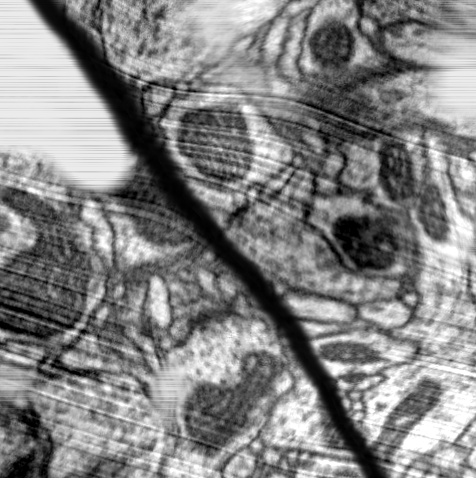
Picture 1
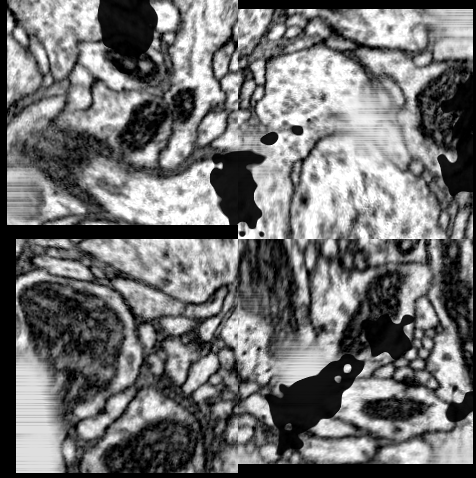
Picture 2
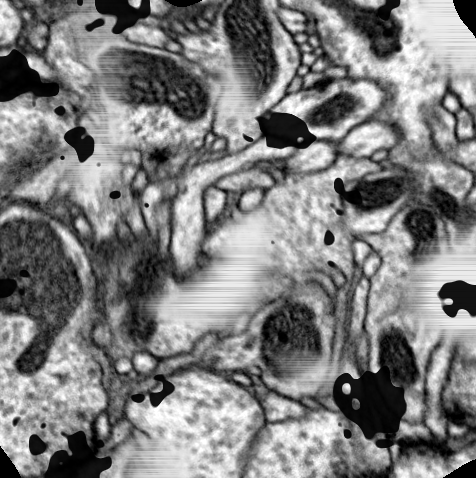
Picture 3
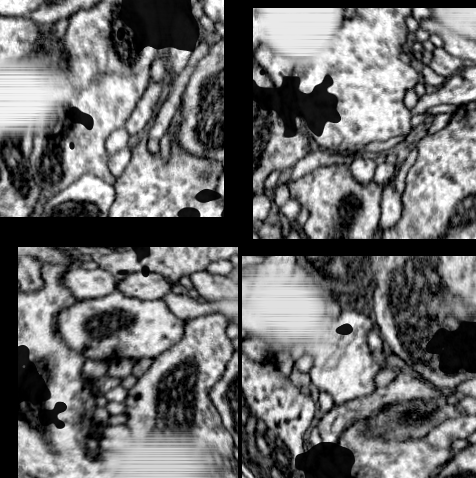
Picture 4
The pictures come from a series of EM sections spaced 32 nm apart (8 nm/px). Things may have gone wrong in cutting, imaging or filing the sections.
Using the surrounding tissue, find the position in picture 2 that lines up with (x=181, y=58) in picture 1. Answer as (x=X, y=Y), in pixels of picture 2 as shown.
(x=409, y=198)

